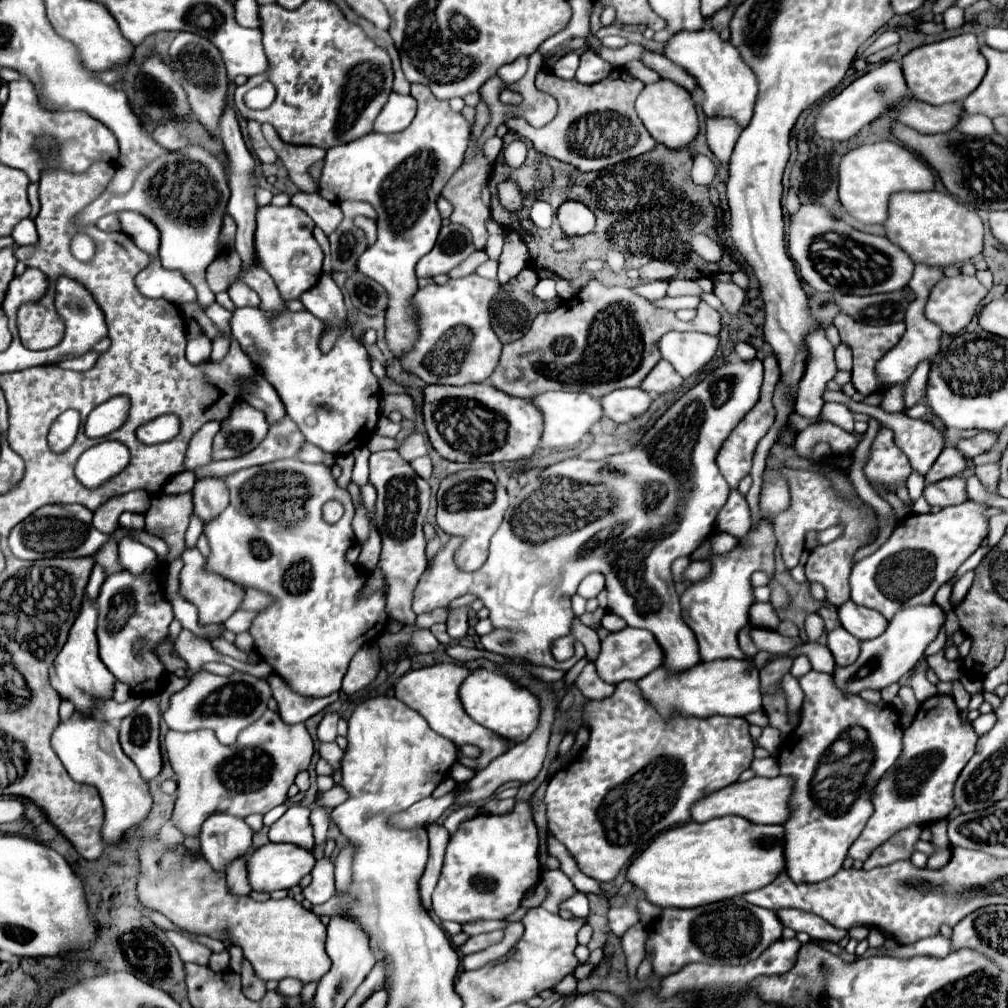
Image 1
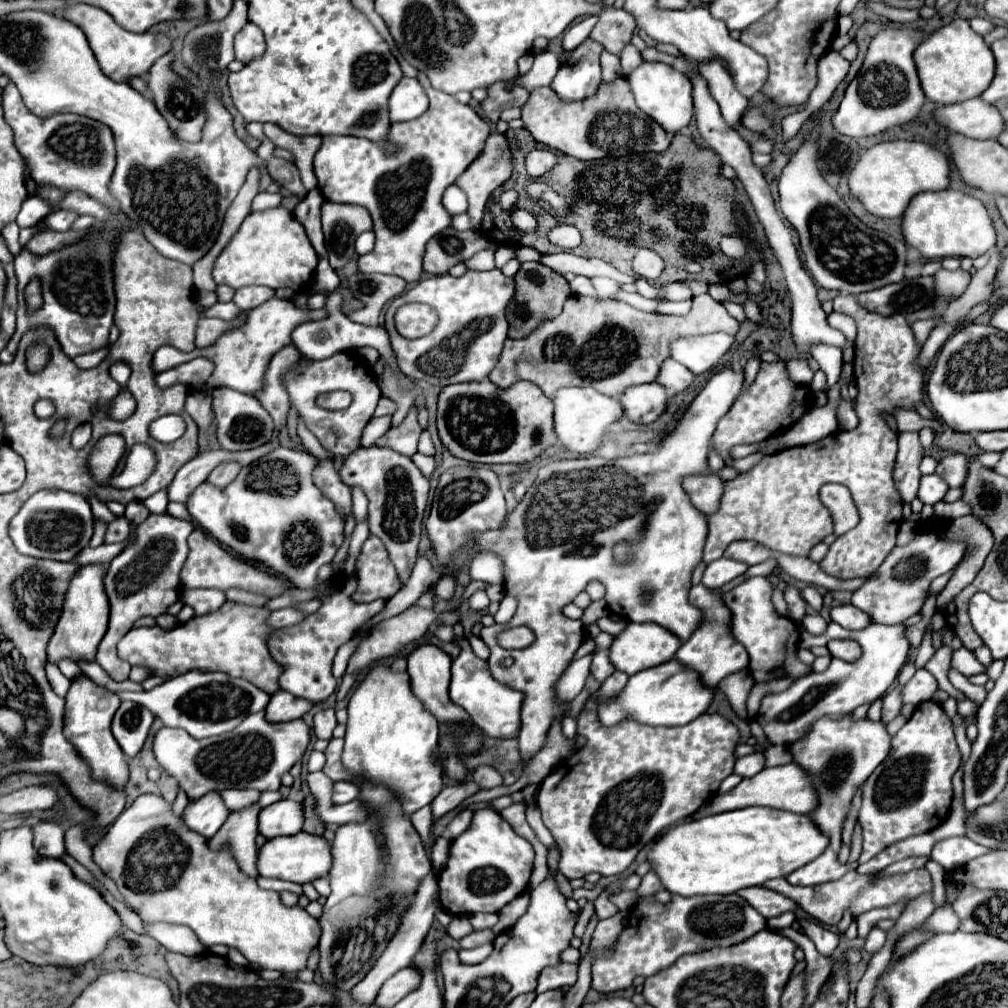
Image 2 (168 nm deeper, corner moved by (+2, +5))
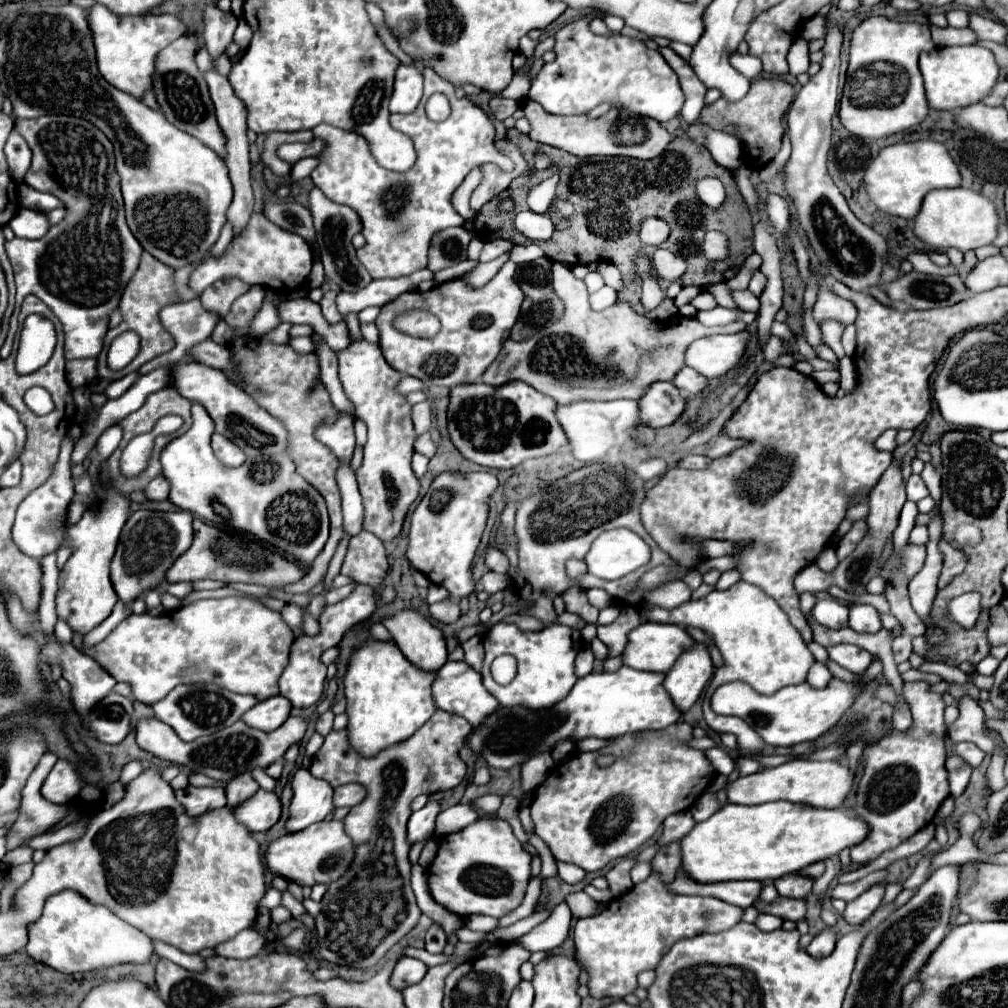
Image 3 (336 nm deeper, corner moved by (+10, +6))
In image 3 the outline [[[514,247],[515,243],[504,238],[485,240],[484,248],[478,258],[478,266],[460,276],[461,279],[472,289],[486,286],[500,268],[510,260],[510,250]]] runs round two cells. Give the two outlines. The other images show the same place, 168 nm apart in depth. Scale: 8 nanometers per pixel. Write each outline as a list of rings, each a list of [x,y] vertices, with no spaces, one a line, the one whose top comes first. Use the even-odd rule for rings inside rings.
[[[504,238],[485,240],[484,248],[478,258],[479,263],[494,260],[505,253],[510,253],[510,250],[515,247],[515,243]]]
[[[510,253],[502,254],[494,260],[487,261],[485,263],[479,263],[474,270],[466,272],[461,277],[467,286],[472,289],[478,289],[482,286],[486,286],[489,281],[499,272],[500,268],[510,260]]]

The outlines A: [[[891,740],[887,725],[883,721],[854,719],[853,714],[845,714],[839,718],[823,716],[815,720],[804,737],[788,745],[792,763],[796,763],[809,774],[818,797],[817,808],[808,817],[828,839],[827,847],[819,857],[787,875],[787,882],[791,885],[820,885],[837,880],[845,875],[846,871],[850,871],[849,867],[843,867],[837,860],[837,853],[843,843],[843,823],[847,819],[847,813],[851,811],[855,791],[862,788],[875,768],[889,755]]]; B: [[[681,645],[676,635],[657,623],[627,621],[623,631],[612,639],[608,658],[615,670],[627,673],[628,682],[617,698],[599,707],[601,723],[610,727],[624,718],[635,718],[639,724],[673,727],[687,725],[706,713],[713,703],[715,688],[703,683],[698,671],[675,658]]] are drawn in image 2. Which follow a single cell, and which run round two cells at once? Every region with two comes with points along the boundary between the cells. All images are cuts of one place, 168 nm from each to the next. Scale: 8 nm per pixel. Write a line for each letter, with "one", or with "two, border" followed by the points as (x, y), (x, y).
A: one
B: two, border (674, 658), (648, 668), (640, 669), (628, 676)

